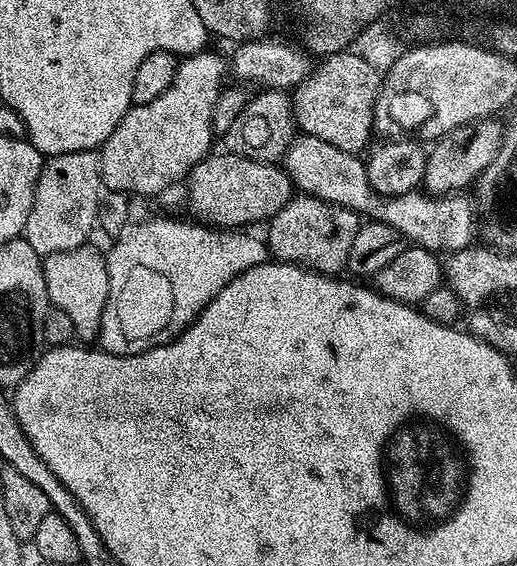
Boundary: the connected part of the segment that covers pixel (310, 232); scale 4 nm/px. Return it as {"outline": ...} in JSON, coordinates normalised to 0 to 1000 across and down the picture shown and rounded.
{"outline":[[[573,345],[518,392],[522,406],[511,412],[518,447],[528,459],[551,461],[557,468],[582,468],[586,475],[603,475],[609,482],[654,486],[669,475],[673,443],[681,443],[681,422],[689,422],[689,408],[696,396],[694,378],[656,362],[634,359],[627,352],[611,352],[598,345]]]}

